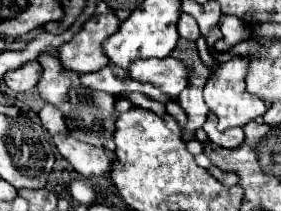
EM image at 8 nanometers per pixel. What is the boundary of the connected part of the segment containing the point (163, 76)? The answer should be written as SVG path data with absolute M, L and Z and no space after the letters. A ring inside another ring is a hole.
M146 58L130 66L130 78L138 82L150 82L162 92L176 98L190 78L190 68L178 58Z

